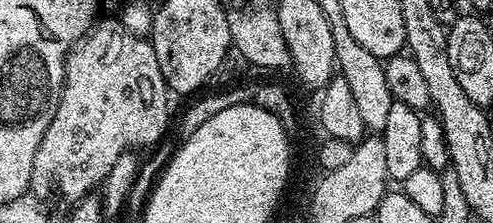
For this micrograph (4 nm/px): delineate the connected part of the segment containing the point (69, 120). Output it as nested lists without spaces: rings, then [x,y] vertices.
[[[97,21],[92,29],[73,46],[64,59],[64,87],[58,100],[58,108],[54,112],[54,120],[50,120],[50,128],[46,128],[46,136],[42,136],[42,144],[38,144],[38,152],[34,156],[34,172],[32,173],[31,189],[36,192],[46,189],[49,185],[56,185],[56,190],[65,198],[69,204],[75,204],[81,198],[87,198],[93,193],[92,190],[101,185],[104,177],[114,168],[114,164],[123,154],[135,151],[135,146],[152,146],[164,134],[164,129],[168,126],[168,98],[170,91],[166,80],[162,76],[162,68],[158,68],[158,56],[154,56],[154,48],[148,38],[134,36],[126,27],[120,25],[119,21],[112,22]]]

